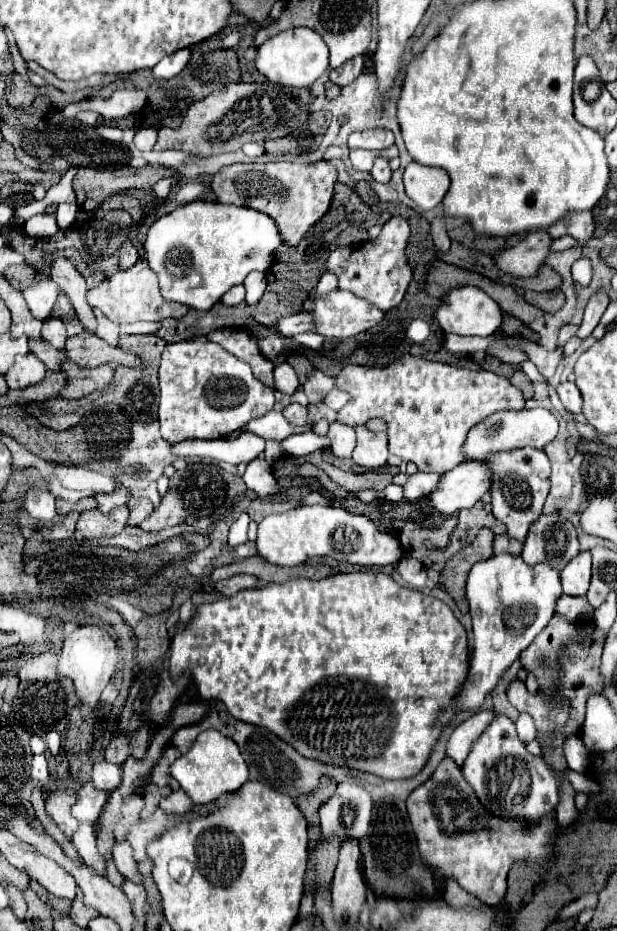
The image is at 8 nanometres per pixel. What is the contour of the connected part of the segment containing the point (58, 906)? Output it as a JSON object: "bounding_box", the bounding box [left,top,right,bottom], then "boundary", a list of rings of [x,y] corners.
{"bounding_box":[31,880,71,914],"boundary":[[[31,880],[31,888],[47,902],[47,904],[51,904],[57,912],[61,912],[61,914],[69,914],[69,910],[71,910],[71,900],[65,900],[65,898],[57,898],[57,896],[53,896],[53,894],[49,894],[45,888],[41,888],[37,882],[33,882]]]}

